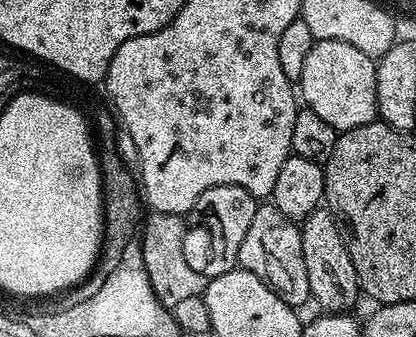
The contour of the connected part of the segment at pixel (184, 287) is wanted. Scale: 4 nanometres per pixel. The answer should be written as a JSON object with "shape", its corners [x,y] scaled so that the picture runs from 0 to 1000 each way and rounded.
{"shape":[[[430,632],[353,635],[341,668],[341,772],[351,780],[351,816],[361,816],[361,852],[370,852],[370,875],[380,875],[385,896],[413,920],[440,899],[445,887],[483,878],[495,843],[495,822],[452,777],[452,751],[442,742],[442,656]]]}

